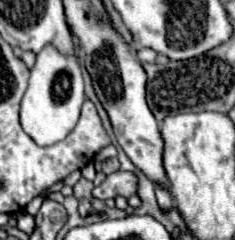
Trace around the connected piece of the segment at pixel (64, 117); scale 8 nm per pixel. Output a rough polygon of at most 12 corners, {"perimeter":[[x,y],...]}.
{"perimeter":[[44,48],[20,124],[38,146],[62,142],[84,104],[74,56]]}

